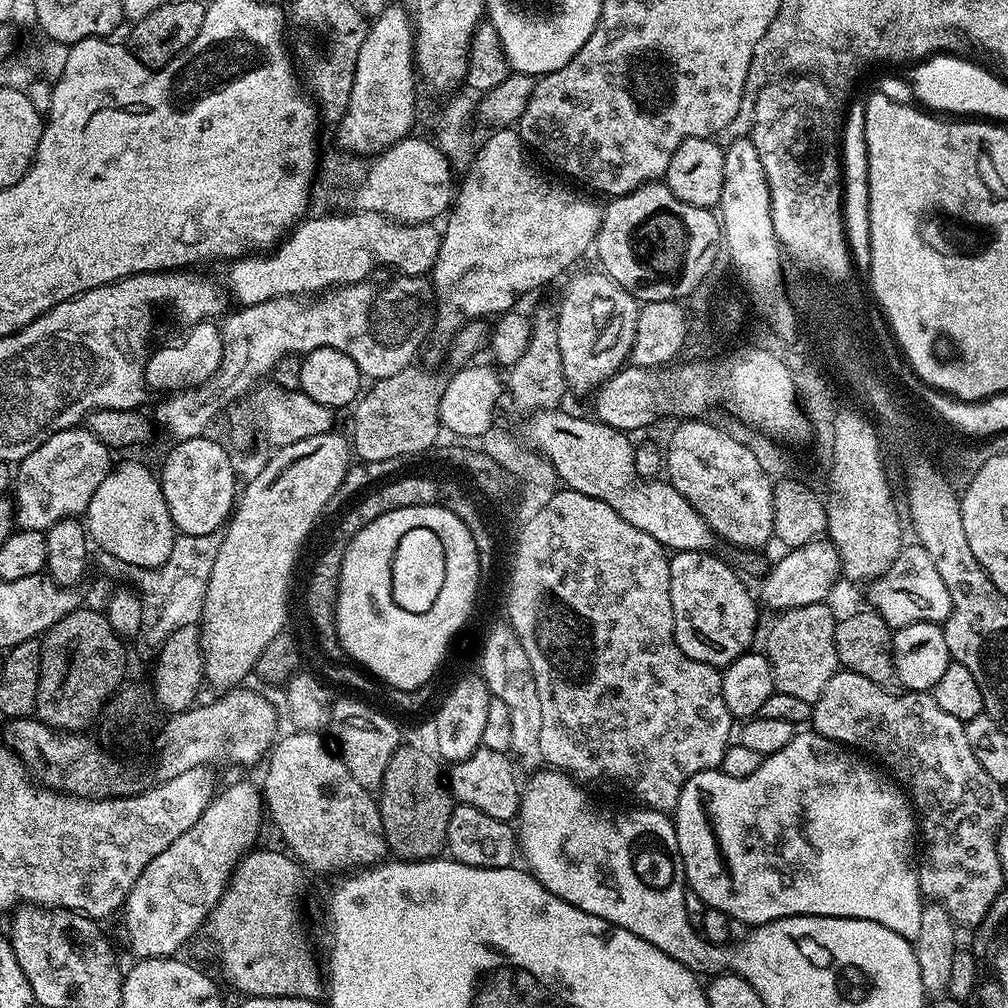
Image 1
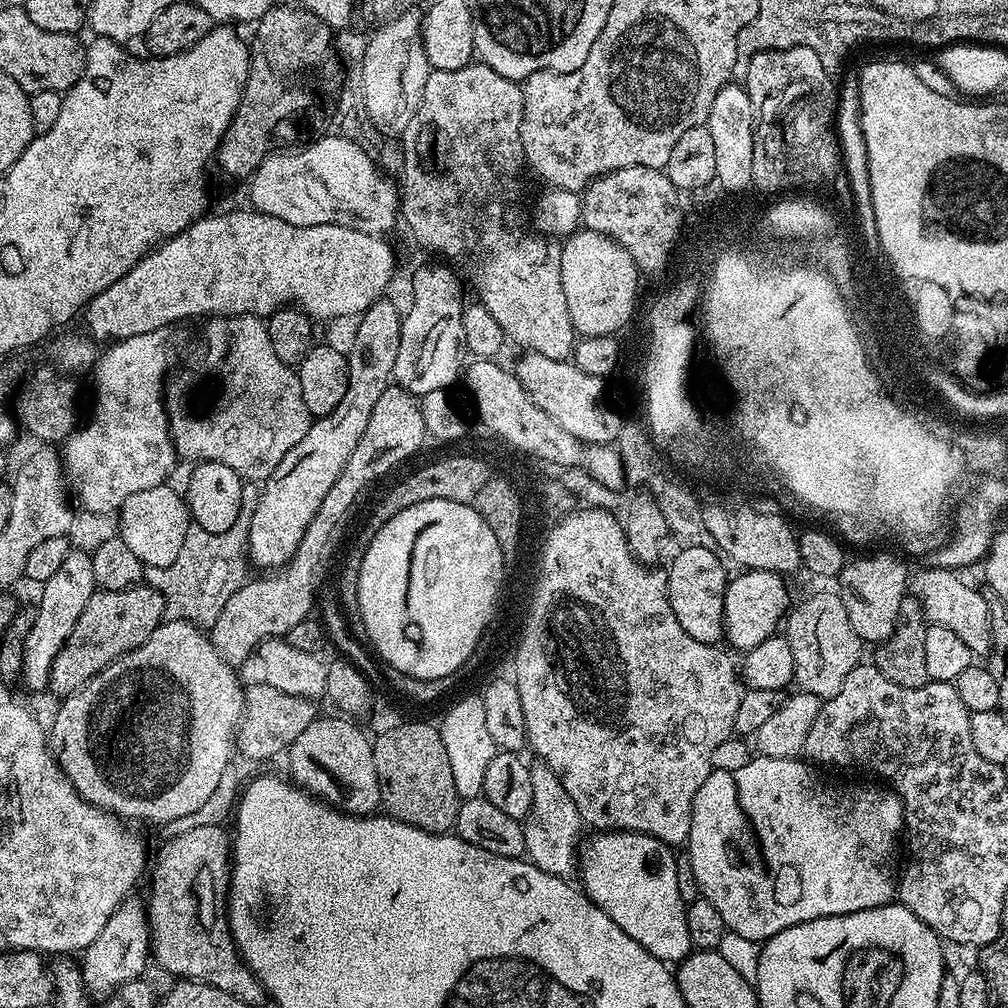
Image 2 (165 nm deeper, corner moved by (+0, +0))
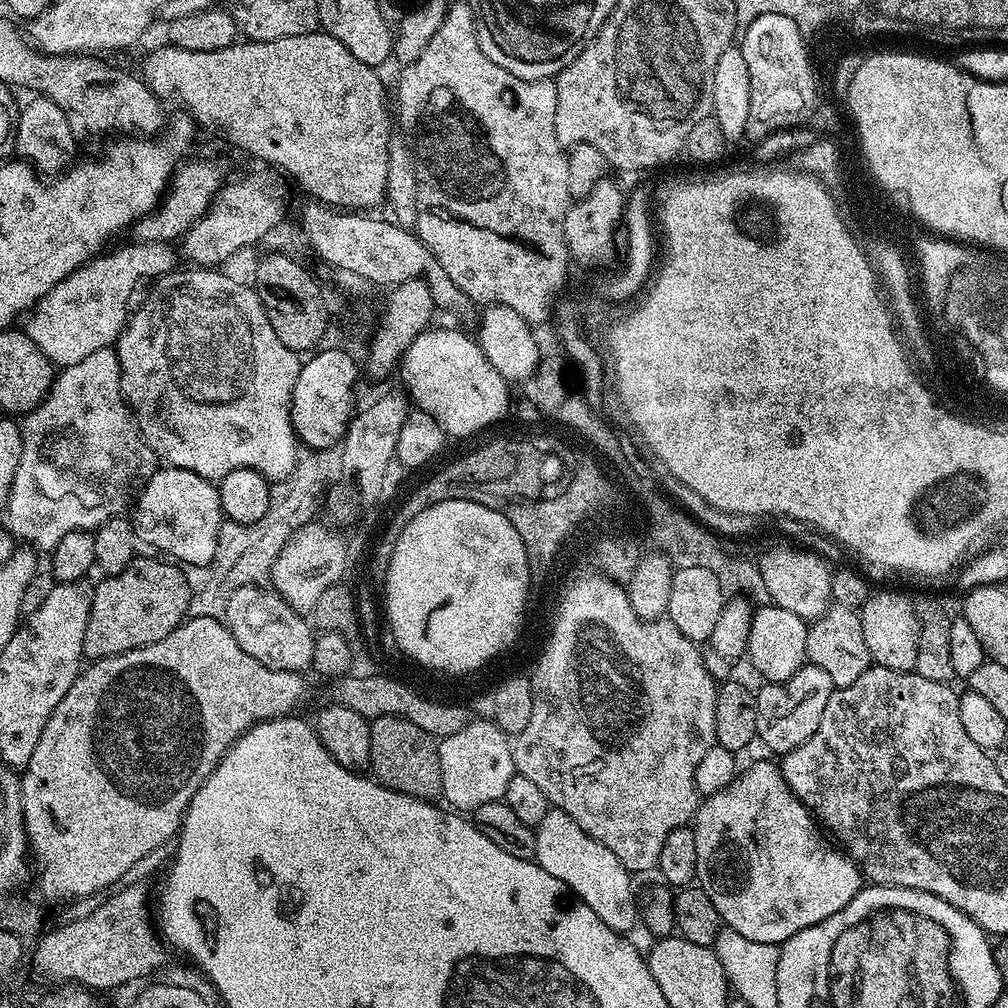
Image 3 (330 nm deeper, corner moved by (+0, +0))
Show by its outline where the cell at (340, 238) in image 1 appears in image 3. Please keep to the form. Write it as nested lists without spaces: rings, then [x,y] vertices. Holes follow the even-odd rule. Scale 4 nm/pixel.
[[[131,242],[122,248],[105,251],[74,270],[50,294],[46,294],[27,313],[28,336],[60,368],[74,366],[94,350],[111,348],[128,324],[132,291],[143,276],[159,278],[177,267],[176,252],[171,243]]]

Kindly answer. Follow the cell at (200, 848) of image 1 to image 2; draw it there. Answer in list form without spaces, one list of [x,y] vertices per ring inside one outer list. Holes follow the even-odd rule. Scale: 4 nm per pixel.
[[[132,898],[125,900],[110,922],[102,926],[102,934],[98,934],[98,938],[94,938],[82,953],[84,987],[93,997],[107,997],[126,982],[141,979],[148,960],[150,964],[148,913],[143,903],[135,904],[134,901]]]

